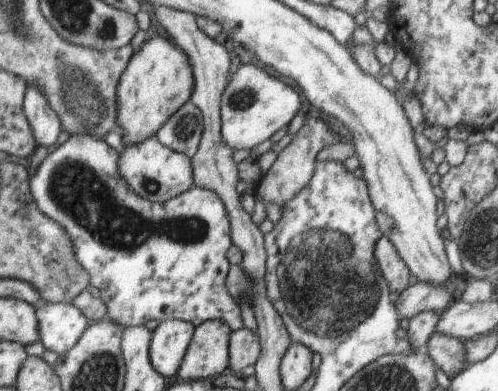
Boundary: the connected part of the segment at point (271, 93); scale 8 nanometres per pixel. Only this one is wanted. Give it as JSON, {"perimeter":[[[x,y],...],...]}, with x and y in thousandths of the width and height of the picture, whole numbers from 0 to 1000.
{"perimeter":[[[492,161],[464,192],[442,248],[442,343],[456,376],[502,381],[572,325],[600,284],[596,238],[560,199],[536,192],[520,171]]]}

